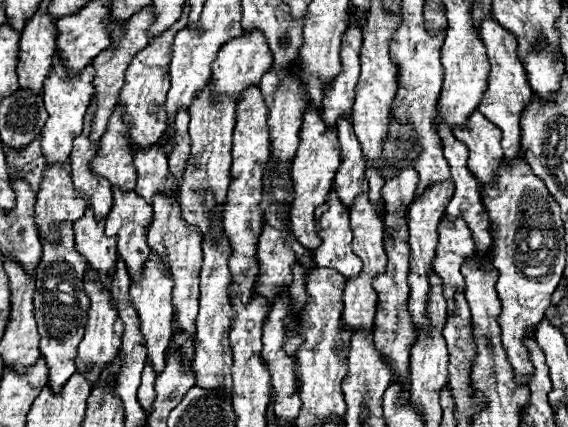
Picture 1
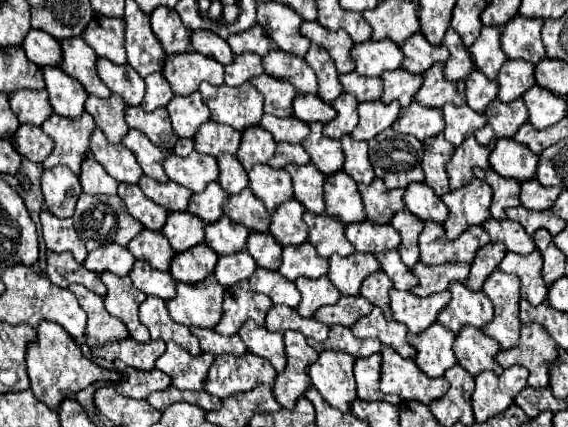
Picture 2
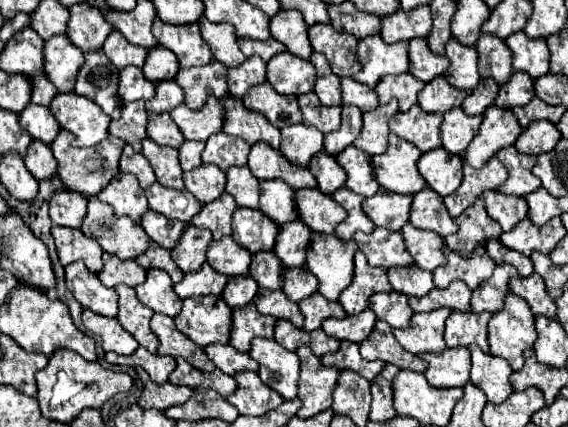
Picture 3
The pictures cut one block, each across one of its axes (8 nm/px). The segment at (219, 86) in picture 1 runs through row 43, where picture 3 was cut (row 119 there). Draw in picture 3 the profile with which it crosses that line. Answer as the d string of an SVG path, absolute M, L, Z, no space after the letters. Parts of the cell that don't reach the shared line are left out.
M224 96L222 100L226 104L226 122L224 122L226 134L242 138L248 144L266 142L274 150L280 148L280 130L268 124L266 116L260 116L258 112L248 112L242 100L234 96Z

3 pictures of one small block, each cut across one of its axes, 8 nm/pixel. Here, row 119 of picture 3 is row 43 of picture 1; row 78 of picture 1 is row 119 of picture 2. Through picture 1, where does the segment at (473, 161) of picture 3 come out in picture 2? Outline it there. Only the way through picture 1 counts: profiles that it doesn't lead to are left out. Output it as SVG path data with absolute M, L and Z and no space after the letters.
M518 98L510 104L494 100L492 104L488 104L484 114L488 118L488 124L474 134L480 144L490 144L492 140L498 140L504 136L512 138L516 134L516 130L528 120L526 104L522 98Z

